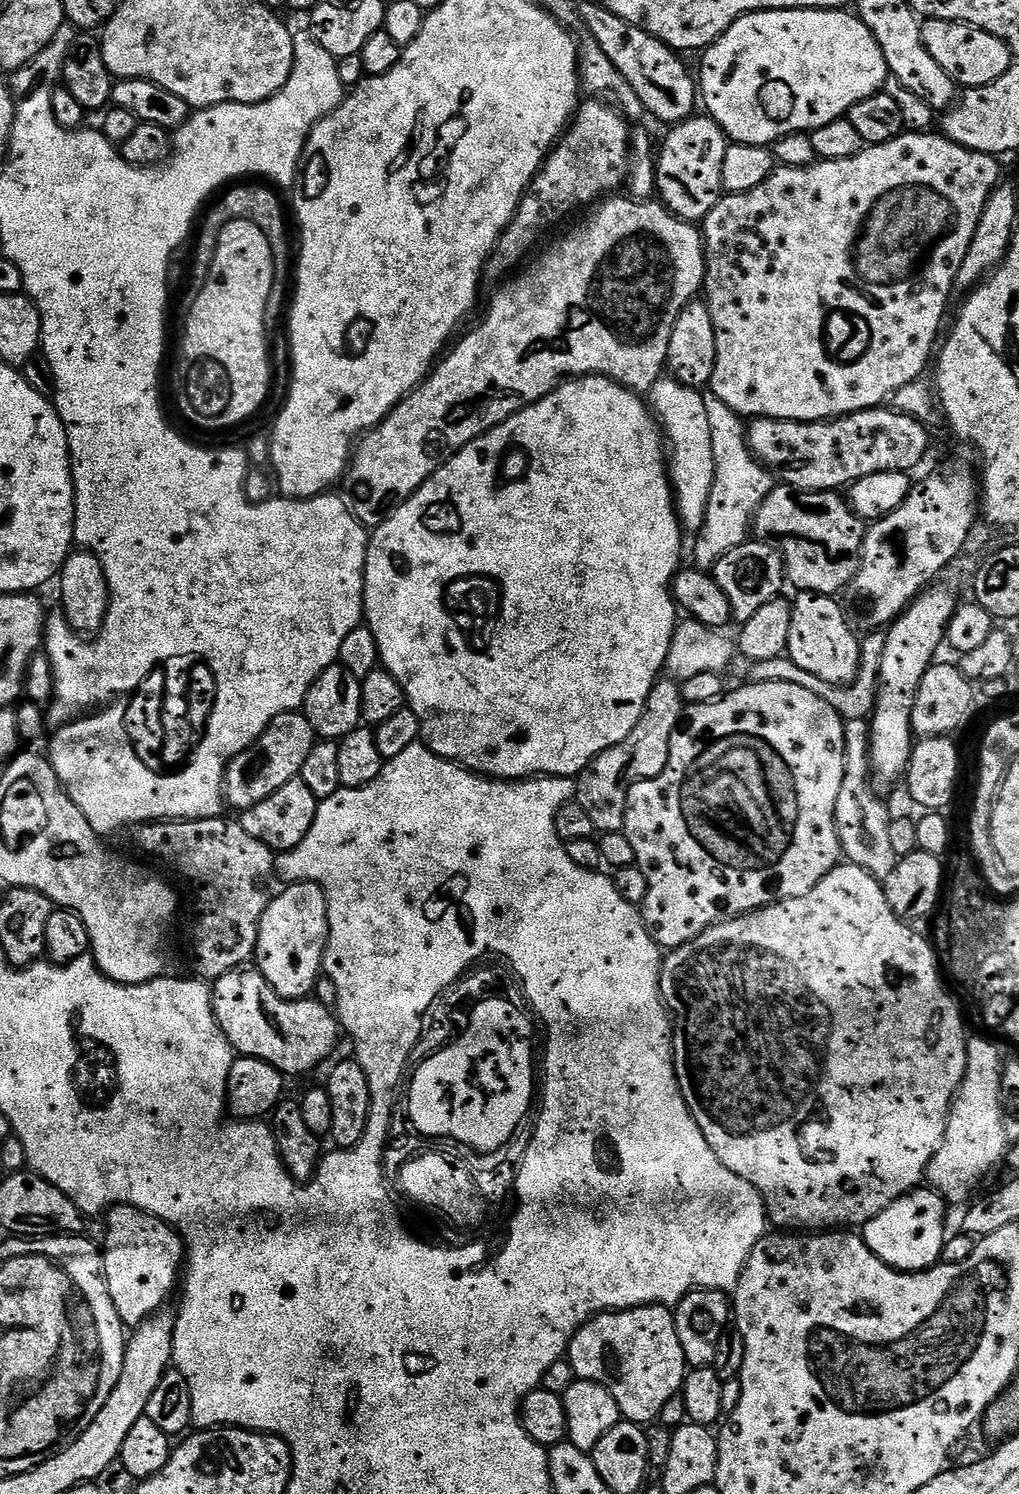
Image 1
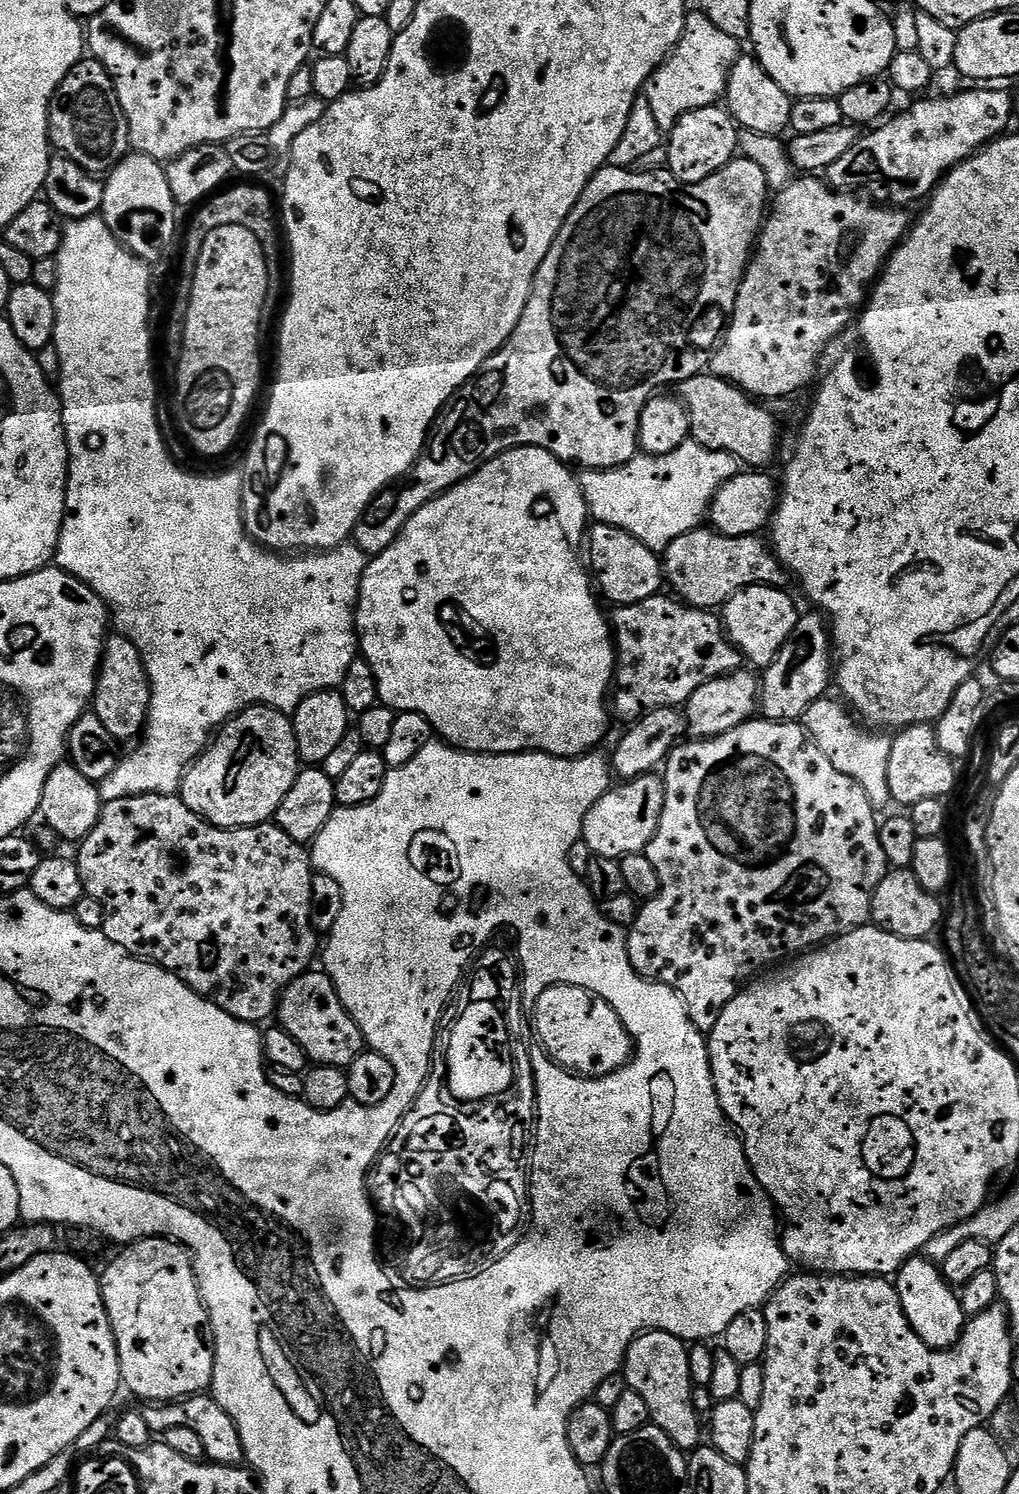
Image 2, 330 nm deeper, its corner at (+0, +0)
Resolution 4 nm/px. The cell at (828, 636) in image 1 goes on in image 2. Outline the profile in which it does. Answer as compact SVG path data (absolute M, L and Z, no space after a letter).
M755 584L749 588L743 588L740 592L734 593L729 598L728 603L722 608L722 623L725 632L728 634L729 640L733 646L739 650L741 657L745 661L748 660L757 669L763 670L769 668L774 662L774 658L782 650L782 646L786 642L786 638L790 638L790 634L794 630L794 626L800 621L801 609L796 609L796 604L787 596L784 588L772 588L769 584Z

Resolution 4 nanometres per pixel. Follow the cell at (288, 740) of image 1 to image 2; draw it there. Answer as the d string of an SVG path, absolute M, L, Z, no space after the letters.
M253 706L232 717L215 733L208 747L189 766L180 783L178 795L190 810L217 828L249 828L251 824L263 824L275 817L282 798L286 798L290 786L294 786L294 778L300 773L301 767L291 719L279 708Z

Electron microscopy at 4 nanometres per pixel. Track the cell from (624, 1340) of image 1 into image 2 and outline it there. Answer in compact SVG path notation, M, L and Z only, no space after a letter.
M649 1330L636 1337L624 1357L622 1375L641 1398L650 1406L652 1423L672 1439L680 1451L688 1454L701 1447L700 1424L702 1418L694 1410L690 1378L690 1362L685 1341L669 1332Z

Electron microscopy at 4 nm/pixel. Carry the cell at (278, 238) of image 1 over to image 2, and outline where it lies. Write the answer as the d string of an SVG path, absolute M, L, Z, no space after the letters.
M240 182L244 184L236 184L225 187L223 190L211 195L207 200L203 201L195 209L196 212L192 216L192 221L188 224L188 233L184 236L184 253L180 256L180 272L181 276L177 278L174 284L175 295L178 296L182 292L191 294L192 292L192 275L196 269L198 262L198 254L202 254L202 242L206 242L206 234L210 234L210 230L214 230L218 226L246 226L250 230L250 234L254 234L254 238L258 238L258 242L262 242L262 250L266 254L266 266L268 267L268 298L269 301L283 301L286 296L286 268L280 265L280 248L282 252L282 240L276 237L276 228L278 232L278 208L272 205L272 196L264 188L259 188L256 182Z

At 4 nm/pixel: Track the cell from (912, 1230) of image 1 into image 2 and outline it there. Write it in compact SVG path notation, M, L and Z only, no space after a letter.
M913 1258L900 1267L894 1277L896 1293L902 1302L902 1310L906 1314L908 1324L926 1342L926 1346L934 1349L953 1348L958 1338L964 1333L966 1317L960 1305L959 1295L954 1291L953 1285L944 1278L939 1267L931 1264L933 1261Z

